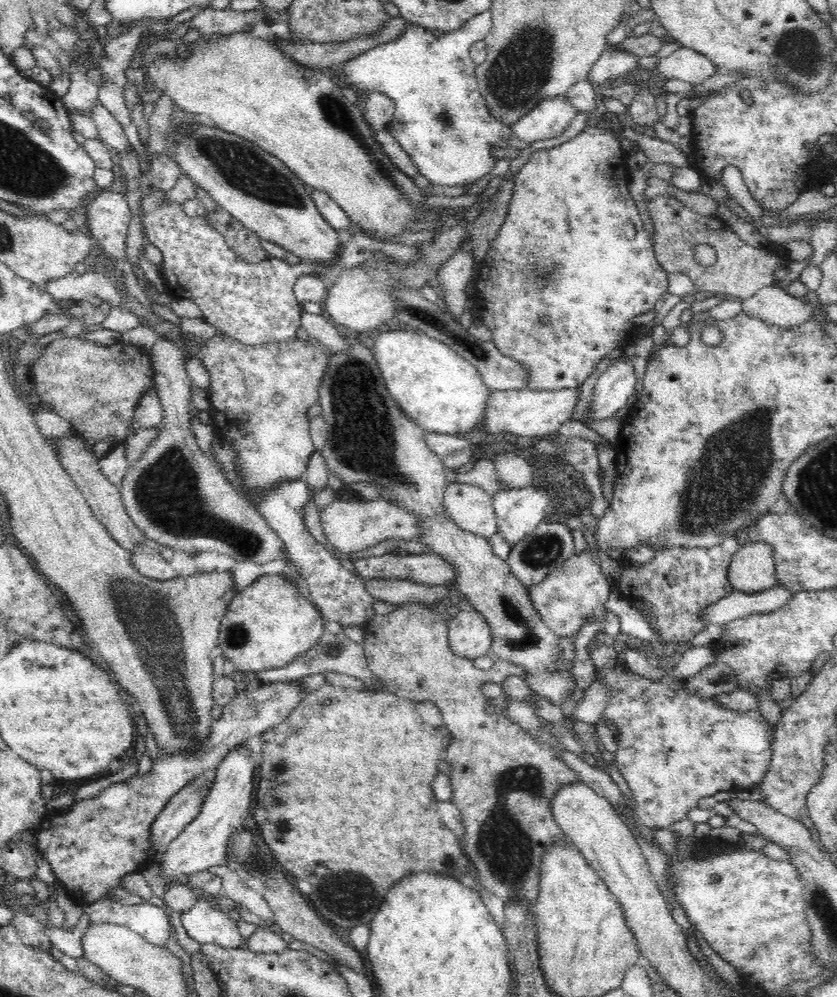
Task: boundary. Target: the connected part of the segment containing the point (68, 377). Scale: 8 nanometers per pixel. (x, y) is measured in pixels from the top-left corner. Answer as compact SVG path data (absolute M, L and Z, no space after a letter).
M78 337L58 338L43 350L30 369L42 404L50 404L54 413L68 419L74 429L74 434L80 440L92 441L94 444L98 441L106 441L114 446L120 441L125 441L134 410L138 408L143 394L155 386L153 379L155 370L149 351L132 343L126 343L122 339L113 345L102 347Z

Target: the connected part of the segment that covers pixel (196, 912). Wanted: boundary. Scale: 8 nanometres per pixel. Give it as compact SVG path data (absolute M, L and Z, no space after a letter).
M202 894L192 908L179 914L184 930L198 944L216 944L224 949L247 948L246 938L238 929L238 918L232 912L214 908Z

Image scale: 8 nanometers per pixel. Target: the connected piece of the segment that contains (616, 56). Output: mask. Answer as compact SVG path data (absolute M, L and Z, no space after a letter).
M610 48L610 50L604 51L593 64L586 79L591 84L604 86L608 85L610 80L614 80L616 76L630 77L640 72L637 63L639 58L640 56L628 54L625 50Z

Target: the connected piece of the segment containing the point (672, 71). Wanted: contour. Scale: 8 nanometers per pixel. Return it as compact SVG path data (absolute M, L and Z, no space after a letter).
M682 46L667 57L661 58L651 72L662 80L677 78L697 85L714 76L716 68L703 54Z

